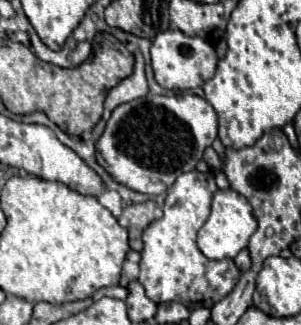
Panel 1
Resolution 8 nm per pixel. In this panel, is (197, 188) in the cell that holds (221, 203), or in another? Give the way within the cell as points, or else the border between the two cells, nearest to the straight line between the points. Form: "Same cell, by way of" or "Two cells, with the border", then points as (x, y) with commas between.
Two cells, with the border (219, 189), (212, 197), (208, 220), (197, 232), (197, 244), (200, 251), (210, 259), (230, 258), (234, 260)

